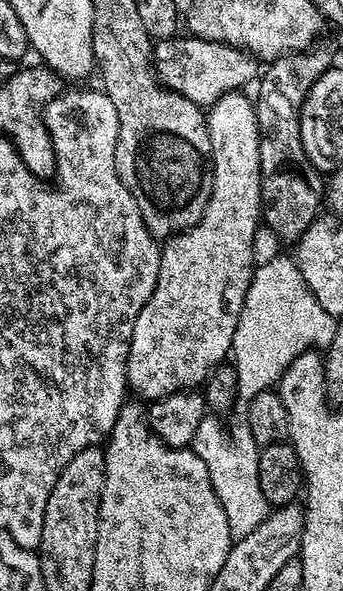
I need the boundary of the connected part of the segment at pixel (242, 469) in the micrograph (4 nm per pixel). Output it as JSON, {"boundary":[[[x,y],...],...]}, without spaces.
{"boundary":[[[219,416],[203,418],[189,448],[198,458],[205,460],[205,468],[209,468],[209,480],[213,484],[213,492],[217,492],[221,508],[225,508],[232,539],[244,538],[269,513],[265,495],[261,492],[261,480],[257,480],[257,460],[261,447],[255,443],[245,424],[226,430],[223,422],[224,419]]]}

